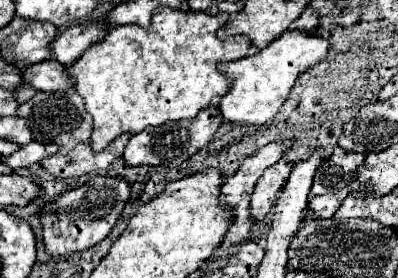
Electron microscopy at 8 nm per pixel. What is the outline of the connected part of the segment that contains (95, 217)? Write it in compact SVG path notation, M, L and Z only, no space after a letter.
M94 176L84 186L64 192L56 202L46 204L40 212L46 252L50 256L60 256L96 246L110 234L128 198L130 198L128 182L124 182L124 178L110 176Z

